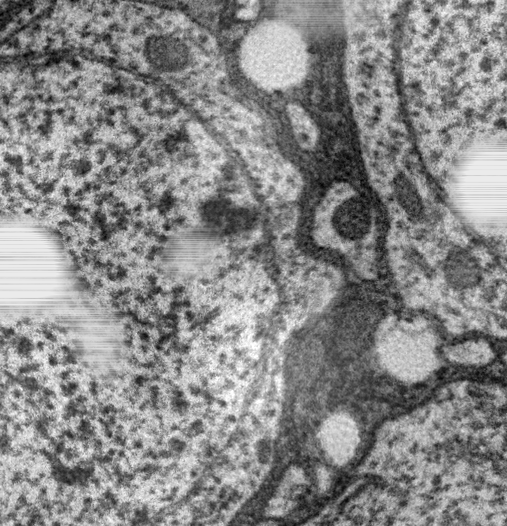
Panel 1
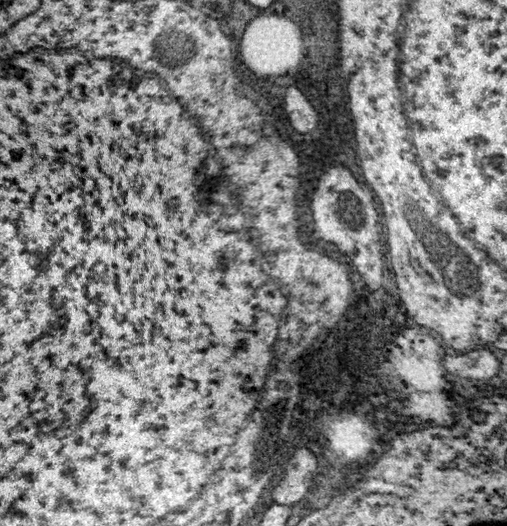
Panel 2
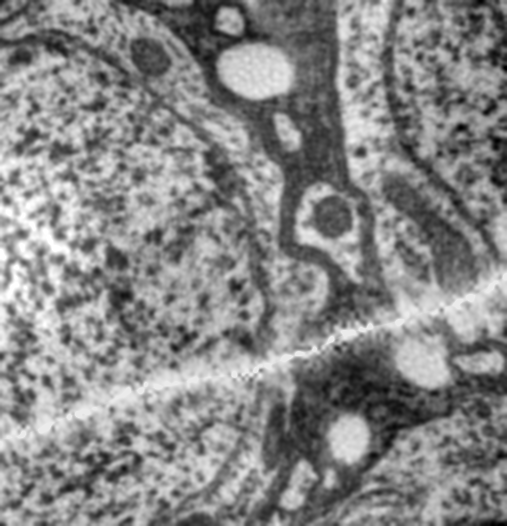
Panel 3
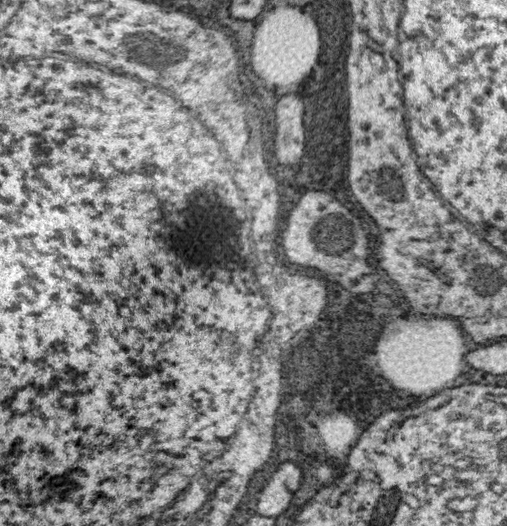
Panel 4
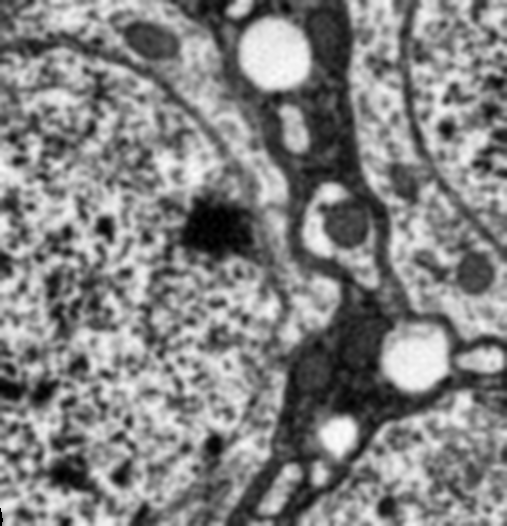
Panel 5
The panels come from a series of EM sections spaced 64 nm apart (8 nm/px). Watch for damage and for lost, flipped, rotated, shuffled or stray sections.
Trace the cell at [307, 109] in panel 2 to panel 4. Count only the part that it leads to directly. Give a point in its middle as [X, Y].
[290, 141]

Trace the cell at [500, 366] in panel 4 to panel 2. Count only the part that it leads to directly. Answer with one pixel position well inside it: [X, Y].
[483, 363]

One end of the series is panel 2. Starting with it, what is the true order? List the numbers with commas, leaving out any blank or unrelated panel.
2, 3, 1, 5, 4

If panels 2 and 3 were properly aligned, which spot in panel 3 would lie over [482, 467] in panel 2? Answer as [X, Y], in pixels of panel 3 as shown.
[485, 457]

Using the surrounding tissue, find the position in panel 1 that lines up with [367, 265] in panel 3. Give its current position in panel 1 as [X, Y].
[379, 265]

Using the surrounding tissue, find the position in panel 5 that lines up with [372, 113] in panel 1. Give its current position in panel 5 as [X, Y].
[373, 111]

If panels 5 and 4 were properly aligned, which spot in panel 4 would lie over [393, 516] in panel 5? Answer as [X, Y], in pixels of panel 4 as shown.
[391, 516]

